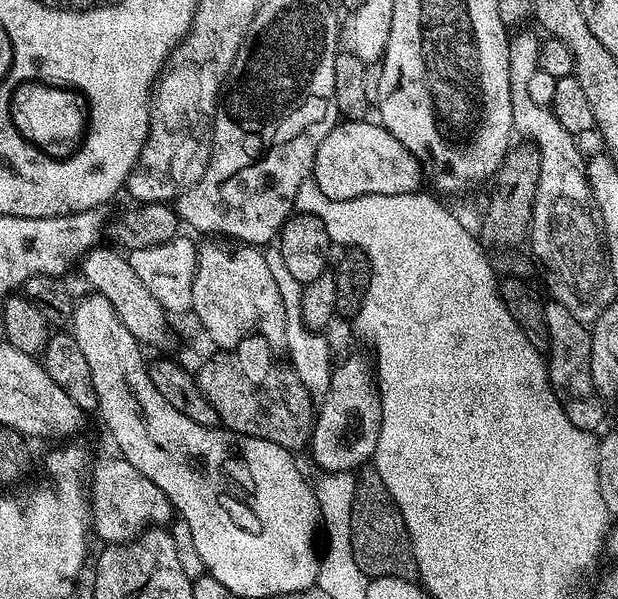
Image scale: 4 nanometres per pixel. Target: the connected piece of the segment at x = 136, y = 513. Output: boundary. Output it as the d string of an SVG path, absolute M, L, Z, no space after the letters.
M119 455L100 461L90 469L90 525L108 545L135 541L145 529L164 527L174 517L172 504L162 495L158 483L150 483L138 467Z

